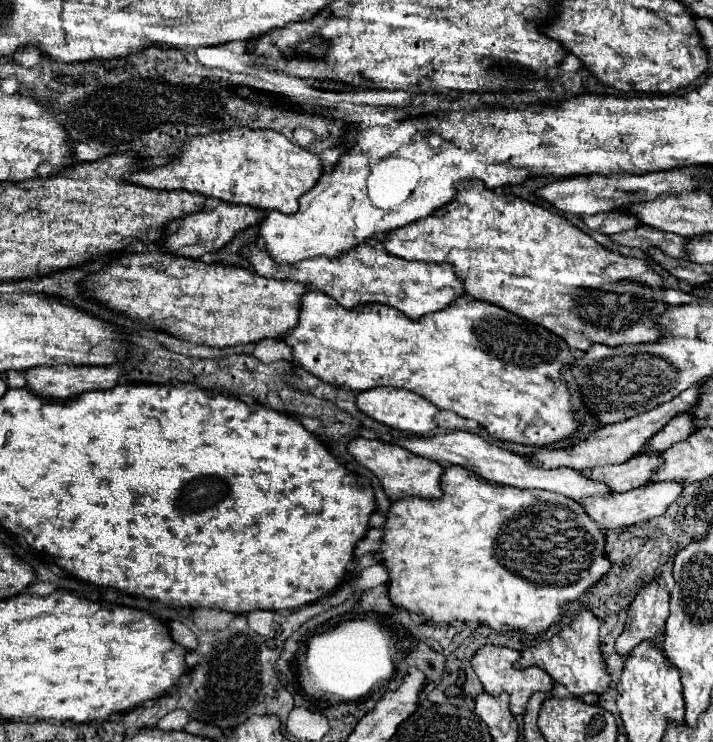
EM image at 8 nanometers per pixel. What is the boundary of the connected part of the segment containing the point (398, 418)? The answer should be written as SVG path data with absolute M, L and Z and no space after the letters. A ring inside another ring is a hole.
M374 387L368 391L360 391L356 397L356 405L362 413L366 413L368 417L392 427L392 429L400 429L412 435L428 435L438 427L436 415L438 415L438 407L434 407L432 403L428 403L424 397L414 395L414 391L408 389L394 389L394 387Z

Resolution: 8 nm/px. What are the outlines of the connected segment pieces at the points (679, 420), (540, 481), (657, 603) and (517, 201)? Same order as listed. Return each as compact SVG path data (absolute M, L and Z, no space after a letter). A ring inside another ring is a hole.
M682 413L678 417L674 417L660 433L656 433L644 447L644 451L664 451L668 447L672 447L678 441L686 441L686 437L690 437L696 431L696 421L692 417L692 413Z
M452 431L446 435L432 435L432 437L410 437L406 441L400 441L400 445L416 455L438 461L442 465L466 467L466 469L478 473L480 477L484 477L492 483L500 483L500 485L510 485L510 487L518 487L518 489L548 489L548 491L556 491L566 497L572 497L576 501L582 501L582 499L594 497L594 495L600 495L600 497L612 495L612 489L608 489L600 481L586 477L586 473L578 473L576 469L572 471L572 469L534 467L528 457L514 455L512 451L490 445L480 435L474 435L470 431Z
M656 577L650 585L642 587L628 609L626 629L616 639L616 651L620 657L626 657L642 641L662 643L666 617L668 617L668 591L664 579Z
M478 181L462 183L456 199L448 205L442 205L426 219L418 219L392 231L384 239L384 247L392 255L406 259L454 265L458 275L464 279L464 289L468 295L500 305L510 313L550 329L572 349L586 351L594 343L604 343L608 347L626 343L654 343L662 337L662 329L658 327L656 319L668 307L664 301L658 301L658 297L664 297L664 279L650 269L646 259L624 257L608 251L590 235L574 227L564 215L514 195L496 195ZM634 285L654 285L654 299L634 295Z

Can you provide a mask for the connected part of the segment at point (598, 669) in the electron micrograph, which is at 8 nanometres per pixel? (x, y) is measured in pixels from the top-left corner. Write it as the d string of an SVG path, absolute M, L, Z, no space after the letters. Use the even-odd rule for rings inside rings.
M582 611L570 625L566 625L558 635L548 641L542 641L534 647L522 651L522 659L514 667L530 667L536 665L544 669L556 683L562 683L574 697L582 697L586 693L604 695L610 689L610 673L606 669L606 661L600 651L600 619L590 613Z

